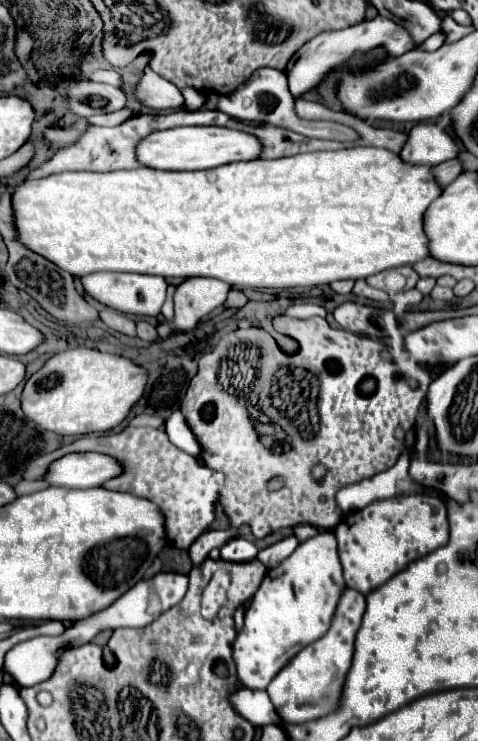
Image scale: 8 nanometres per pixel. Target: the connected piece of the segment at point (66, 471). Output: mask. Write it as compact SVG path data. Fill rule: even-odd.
M71 453L53 461L43 481L51 487L89 489L99 487L117 473L121 473L121 465L113 457L101 453Z

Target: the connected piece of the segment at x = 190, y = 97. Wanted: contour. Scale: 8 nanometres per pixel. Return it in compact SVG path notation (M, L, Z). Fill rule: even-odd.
M185 89L183 97L185 97L185 107L187 109L199 109L203 105L203 99L205 99L205 95L197 93L195 89Z

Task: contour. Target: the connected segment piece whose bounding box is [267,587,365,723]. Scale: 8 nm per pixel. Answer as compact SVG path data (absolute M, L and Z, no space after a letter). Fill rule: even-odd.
M345 589L341 593L341 599L337 603L337 611L333 615L333 623L325 637L313 641L305 649L301 649L279 673L273 677L273 681L267 687L267 693L271 697L271 703L275 705L279 717L285 723L305 723L319 719L331 711L337 709L341 699L341 687L345 681L345 675L351 667L353 657L353 641L355 633L361 625L365 613L365 595L355 589Z

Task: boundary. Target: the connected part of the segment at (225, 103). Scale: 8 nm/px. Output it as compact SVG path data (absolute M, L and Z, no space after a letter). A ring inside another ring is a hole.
M257 69L247 83L243 83L239 89L235 89L229 95L219 95L217 109L227 113L229 117L235 117L239 121L247 123L271 123L281 129L295 131L305 137L315 137L315 139L333 139L333 141L349 141L355 143L359 133L347 125L341 123L329 123L329 121L303 121L295 113L295 97L289 93L287 76L277 69Z

